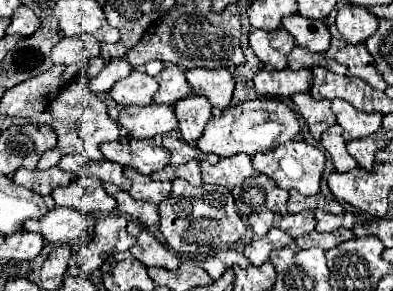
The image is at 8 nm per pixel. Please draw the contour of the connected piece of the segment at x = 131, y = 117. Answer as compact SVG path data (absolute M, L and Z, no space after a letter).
M151 104L145 108L125 106L119 114L119 126L133 138L153 138L177 128L177 118L173 108L167 104Z

